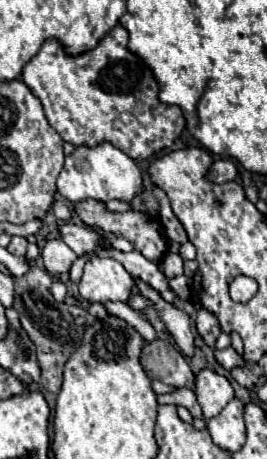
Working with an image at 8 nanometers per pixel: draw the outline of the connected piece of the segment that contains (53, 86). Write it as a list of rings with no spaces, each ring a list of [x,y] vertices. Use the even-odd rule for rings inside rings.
[[[122,25],[110,29],[94,49],[80,55],[68,55],[58,39],[46,39],[42,49],[22,69],[22,81],[40,99],[44,115],[52,129],[72,145],[98,145],[108,141],[132,159],[148,159],[170,147],[186,127],[186,119],[176,105],[164,105],[158,99],[158,83],[146,63],[126,49],[128,31]]]

